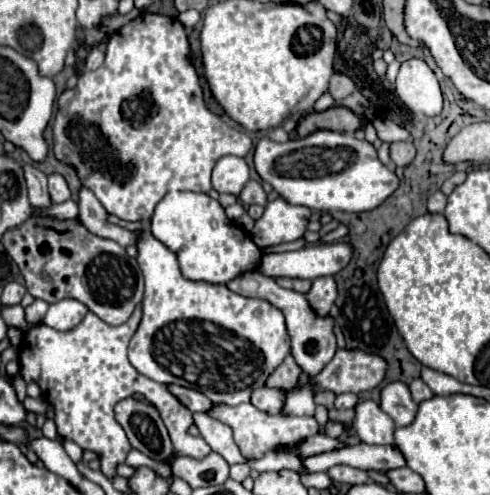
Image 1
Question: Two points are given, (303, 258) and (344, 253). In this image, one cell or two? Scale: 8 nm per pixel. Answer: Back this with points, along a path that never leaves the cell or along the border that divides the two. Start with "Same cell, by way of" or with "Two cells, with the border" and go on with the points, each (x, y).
Same cell, by way of (323, 255)

